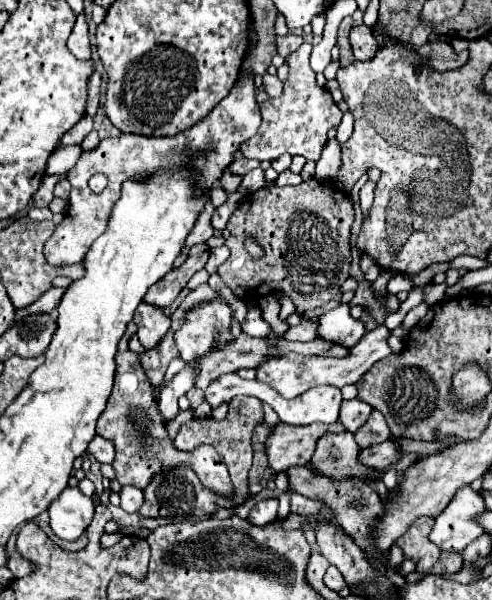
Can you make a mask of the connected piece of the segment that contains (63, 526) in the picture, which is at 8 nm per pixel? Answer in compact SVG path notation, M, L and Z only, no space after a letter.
M67 488L49 506L51 530L63 540L77 540L91 524L95 506L93 500L81 494L79 488Z

